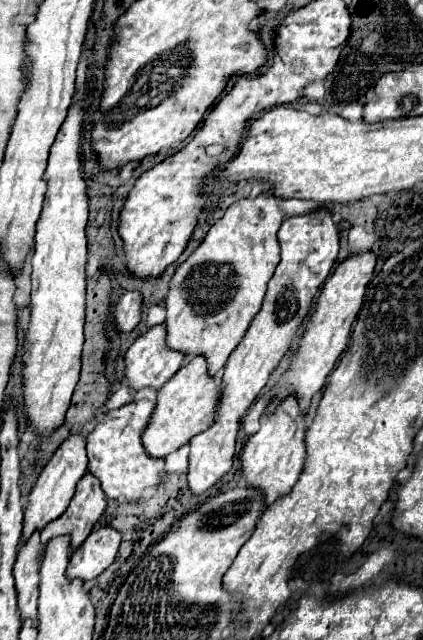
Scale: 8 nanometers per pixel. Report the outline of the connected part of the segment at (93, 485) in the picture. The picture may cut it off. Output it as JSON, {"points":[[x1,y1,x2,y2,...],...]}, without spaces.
{"points":[[86,472,86,476,78,482,76,486,76,494,70,500,66,512,56,518,52,524,48,524,48,528,44,528,40,532,42,538,42,546,60,534,70,534,72,536,72,548,80,546,86,536,90,534,92,526,100,520,100,516,106,510,106,496,100,488,100,480,96,480,96,476,92,476,90,472]]}

